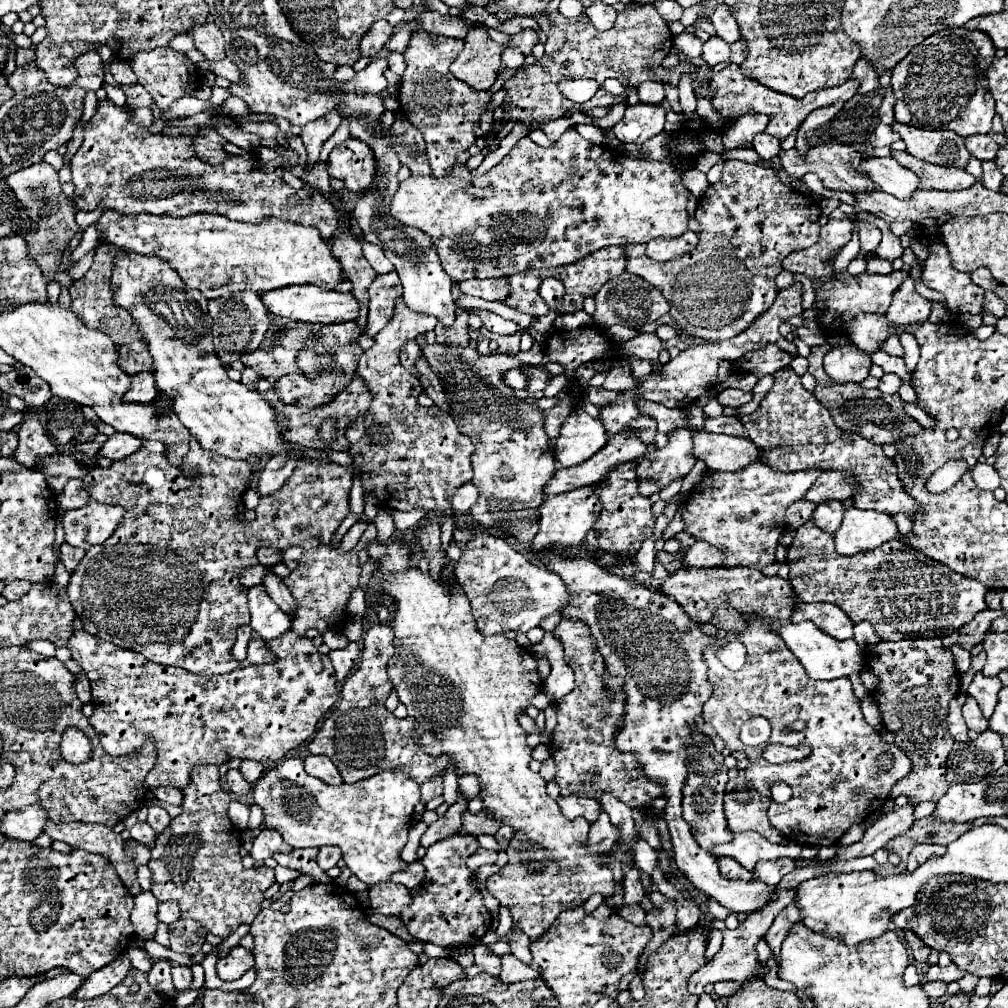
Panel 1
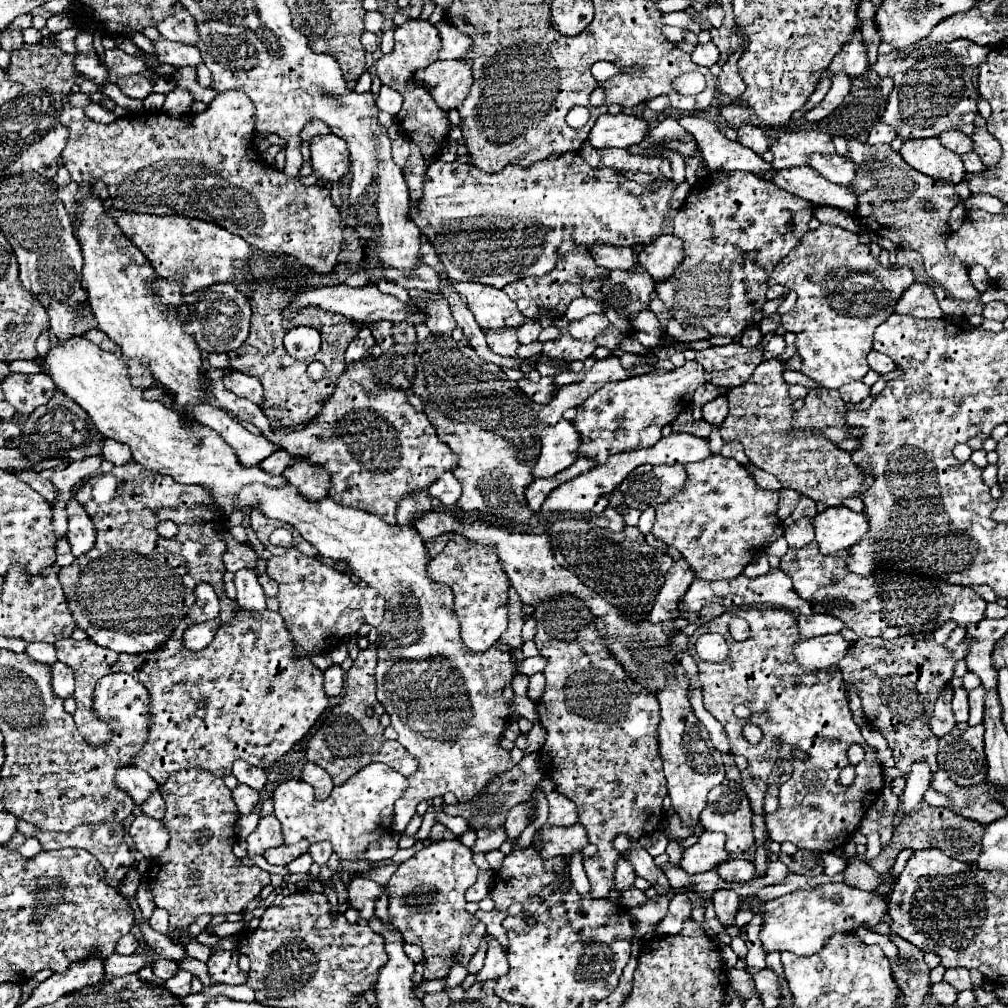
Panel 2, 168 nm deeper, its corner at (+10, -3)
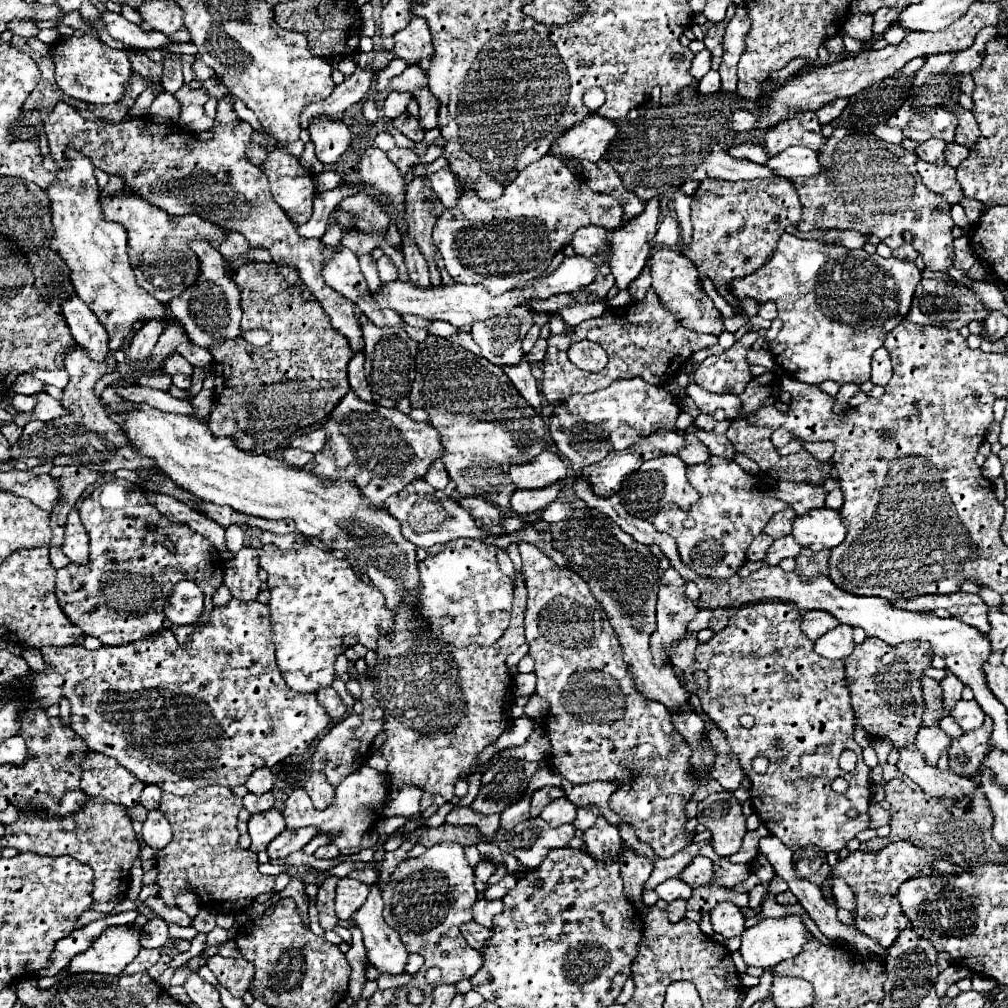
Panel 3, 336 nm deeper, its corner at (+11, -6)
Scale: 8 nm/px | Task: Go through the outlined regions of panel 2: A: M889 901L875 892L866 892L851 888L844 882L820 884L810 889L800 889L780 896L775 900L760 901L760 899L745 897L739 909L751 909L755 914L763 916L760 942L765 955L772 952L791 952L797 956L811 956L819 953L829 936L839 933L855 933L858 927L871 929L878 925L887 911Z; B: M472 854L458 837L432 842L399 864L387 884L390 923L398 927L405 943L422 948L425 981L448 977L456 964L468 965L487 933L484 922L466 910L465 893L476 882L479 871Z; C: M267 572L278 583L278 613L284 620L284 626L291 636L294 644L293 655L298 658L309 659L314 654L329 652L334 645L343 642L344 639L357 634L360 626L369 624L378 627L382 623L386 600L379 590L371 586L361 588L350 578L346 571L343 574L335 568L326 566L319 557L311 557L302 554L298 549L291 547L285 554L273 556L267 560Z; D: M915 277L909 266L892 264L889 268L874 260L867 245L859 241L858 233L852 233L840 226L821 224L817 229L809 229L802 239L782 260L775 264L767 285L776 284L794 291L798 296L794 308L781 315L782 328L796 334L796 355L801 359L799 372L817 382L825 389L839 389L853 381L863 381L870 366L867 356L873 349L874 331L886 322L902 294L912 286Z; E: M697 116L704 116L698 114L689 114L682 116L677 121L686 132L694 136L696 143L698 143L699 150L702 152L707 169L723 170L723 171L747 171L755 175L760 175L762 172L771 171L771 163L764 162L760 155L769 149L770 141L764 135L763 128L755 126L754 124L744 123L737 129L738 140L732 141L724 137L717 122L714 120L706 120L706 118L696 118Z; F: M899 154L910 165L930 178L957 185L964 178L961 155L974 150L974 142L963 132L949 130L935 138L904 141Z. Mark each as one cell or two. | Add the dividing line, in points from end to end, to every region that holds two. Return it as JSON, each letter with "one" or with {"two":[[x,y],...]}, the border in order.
{"A":"one","B":"one","C":"one","D":"one","E":{"two":[[737,141],[748,148],[759,155]]},"F":{"two":[[937,137],[936,139],[943,146],[960,155]]}}

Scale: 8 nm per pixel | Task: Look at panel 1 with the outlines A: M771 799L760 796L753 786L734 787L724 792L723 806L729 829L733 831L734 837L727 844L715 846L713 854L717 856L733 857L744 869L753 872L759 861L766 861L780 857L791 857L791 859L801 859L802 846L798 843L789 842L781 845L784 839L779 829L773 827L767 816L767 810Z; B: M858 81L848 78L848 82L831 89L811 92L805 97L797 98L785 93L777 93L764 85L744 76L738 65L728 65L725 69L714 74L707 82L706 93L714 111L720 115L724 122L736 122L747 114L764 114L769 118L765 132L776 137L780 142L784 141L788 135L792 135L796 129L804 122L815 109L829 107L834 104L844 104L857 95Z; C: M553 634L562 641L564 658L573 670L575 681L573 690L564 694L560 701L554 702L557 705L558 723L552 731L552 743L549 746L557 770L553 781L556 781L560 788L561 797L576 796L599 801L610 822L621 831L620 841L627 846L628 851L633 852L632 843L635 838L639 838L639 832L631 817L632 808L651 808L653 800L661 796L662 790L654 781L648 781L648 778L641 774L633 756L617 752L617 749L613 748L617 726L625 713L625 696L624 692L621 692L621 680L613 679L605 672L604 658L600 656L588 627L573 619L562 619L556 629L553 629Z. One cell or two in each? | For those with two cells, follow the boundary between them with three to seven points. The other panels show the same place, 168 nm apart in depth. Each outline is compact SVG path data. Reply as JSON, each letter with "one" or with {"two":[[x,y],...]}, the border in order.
{"A":{"two":[[735,834],[745,830],[757,830],[771,842],[780,844]]},"B":"one","C":{"two":[[599,800],[607,792],[625,802],[631,808]]}}

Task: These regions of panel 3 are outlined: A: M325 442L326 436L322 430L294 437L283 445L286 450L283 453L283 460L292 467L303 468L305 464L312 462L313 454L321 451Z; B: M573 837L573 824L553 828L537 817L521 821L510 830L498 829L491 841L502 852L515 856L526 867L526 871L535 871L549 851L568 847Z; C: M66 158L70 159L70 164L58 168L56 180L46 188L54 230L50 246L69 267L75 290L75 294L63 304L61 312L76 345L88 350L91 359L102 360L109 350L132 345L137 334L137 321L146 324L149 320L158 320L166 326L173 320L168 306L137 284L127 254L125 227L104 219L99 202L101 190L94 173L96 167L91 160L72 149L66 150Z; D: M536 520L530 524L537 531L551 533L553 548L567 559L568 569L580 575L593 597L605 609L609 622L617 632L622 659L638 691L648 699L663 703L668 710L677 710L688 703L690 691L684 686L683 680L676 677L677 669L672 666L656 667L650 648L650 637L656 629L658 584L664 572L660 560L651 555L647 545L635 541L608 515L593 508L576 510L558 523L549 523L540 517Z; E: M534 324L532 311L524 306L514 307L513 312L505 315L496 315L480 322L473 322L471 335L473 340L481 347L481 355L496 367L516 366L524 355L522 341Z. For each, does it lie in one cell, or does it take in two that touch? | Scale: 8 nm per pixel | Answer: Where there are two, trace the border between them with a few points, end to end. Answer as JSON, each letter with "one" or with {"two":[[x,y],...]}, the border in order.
{"A":{"two":[[286,450],[290,447],[296,447],[313,453]]},"B":"one","C":{"two":[[76,293],[103,326],[107,335],[109,349]]},"D":"one","E":"one"}

